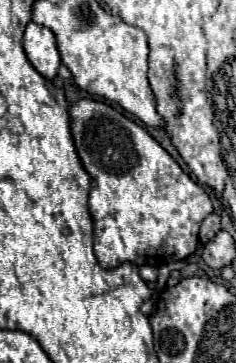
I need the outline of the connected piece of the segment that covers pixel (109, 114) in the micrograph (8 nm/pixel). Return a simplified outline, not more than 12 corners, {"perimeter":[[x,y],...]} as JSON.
{"perimeter":[[80,99],[94,253],[192,255],[212,199],[144,127]]}

